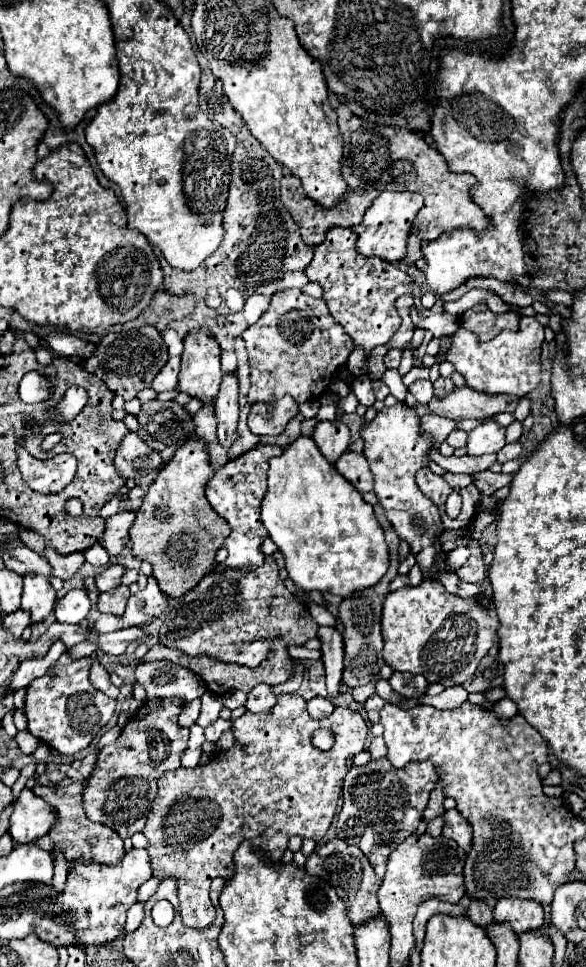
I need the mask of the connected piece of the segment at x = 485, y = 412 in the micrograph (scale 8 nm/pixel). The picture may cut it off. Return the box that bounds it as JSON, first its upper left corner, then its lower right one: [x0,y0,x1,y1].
[427,387,519,421]

